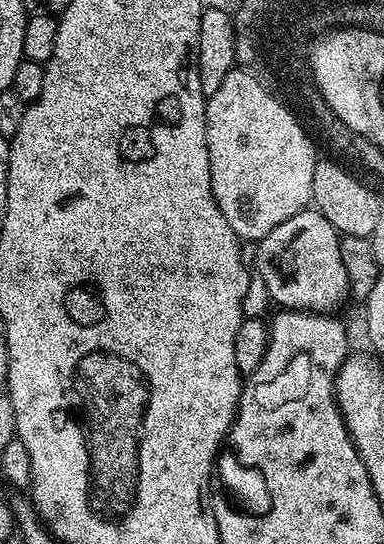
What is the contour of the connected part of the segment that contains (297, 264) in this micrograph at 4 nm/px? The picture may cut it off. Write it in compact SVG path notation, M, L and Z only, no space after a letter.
M308 208L297 212L297 216L289 216L289 220L284 220L281 224L277 224L277 228L273 228L273 232L269 232L263 238L258 239L255 250L255 266L253 262L253 270L263 281L263 286L267 289L267 294L276 302L276 307L284 310L310 310L312 314L325 314L335 312L335 309L342 304L343 301L348 301L349 291L347 289L347 277L345 276L345 260L341 258L341 248L339 247L339 239L341 235L338 230L333 228L333 224L329 224L329 220L325 220L325 216L321 216L321 212L314 208Z

